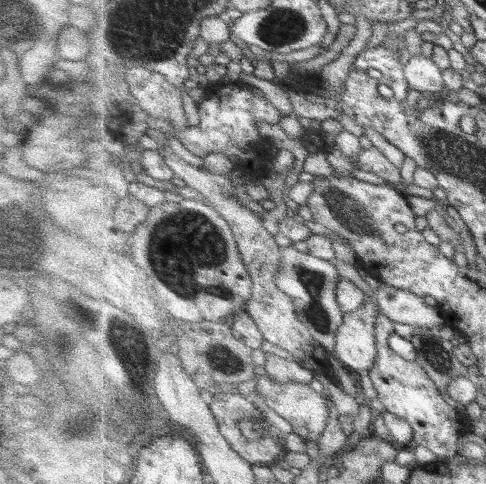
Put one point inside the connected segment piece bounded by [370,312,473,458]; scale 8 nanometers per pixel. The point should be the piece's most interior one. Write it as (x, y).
(405, 387)

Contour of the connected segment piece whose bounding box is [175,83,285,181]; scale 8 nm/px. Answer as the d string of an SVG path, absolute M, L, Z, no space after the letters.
M243 83L211 85L207 89L208 97L199 104L201 123L185 130L177 130L175 137L197 157L204 159L209 154L222 153L240 164L238 170L252 174L257 181L266 180L268 164L273 162L273 157L270 143L262 138L258 130L258 122L278 125L285 115L270 102L266 94L260 96L260 89Z

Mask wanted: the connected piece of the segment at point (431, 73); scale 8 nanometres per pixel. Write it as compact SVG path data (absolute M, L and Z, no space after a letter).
M415 55L405 65L405 74L410 88L420 92L439 93L444 90L444 70L436 61L424 55Z

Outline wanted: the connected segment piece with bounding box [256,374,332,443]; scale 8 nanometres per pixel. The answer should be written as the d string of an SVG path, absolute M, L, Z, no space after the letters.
M269 374L258 376L256 394L264 396L266 406L289 421L294 427L293 432L305 440L320 442L322 433L328 428L331 420L330 399L325 393L316 392L309 384L299 382L282 383L274 380Z

